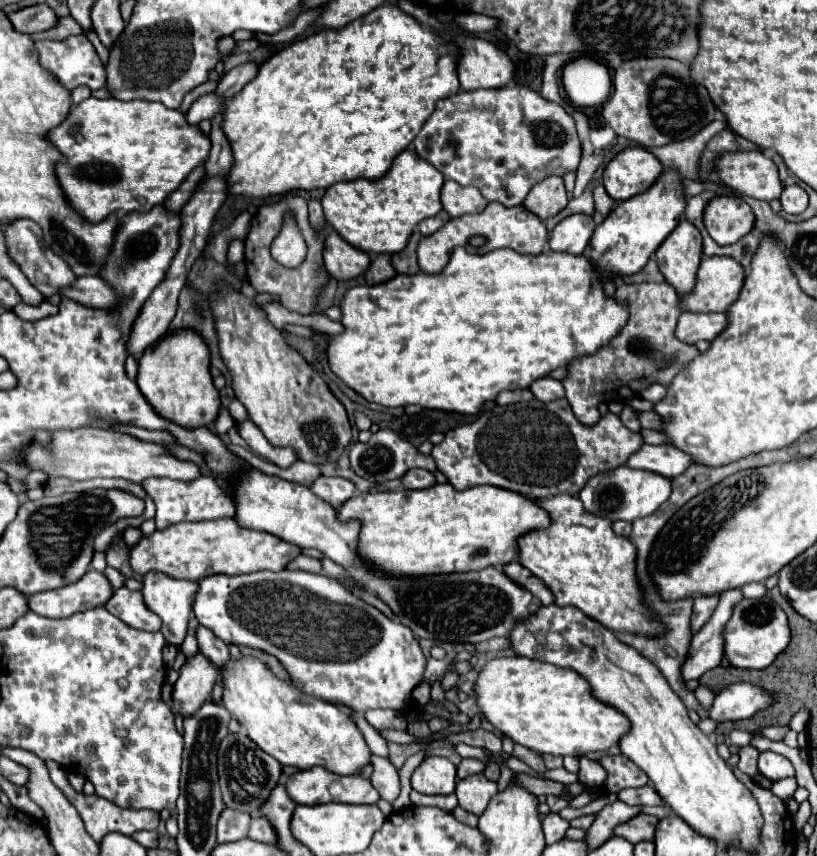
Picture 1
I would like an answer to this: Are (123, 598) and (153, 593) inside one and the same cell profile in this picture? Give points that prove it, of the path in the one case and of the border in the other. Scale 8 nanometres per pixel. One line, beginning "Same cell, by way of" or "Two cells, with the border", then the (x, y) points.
Two cells, with the border (141, 591), (144, 599), (144, 604), (146, 604), (146, 606), (161, 620), (160, 631)

